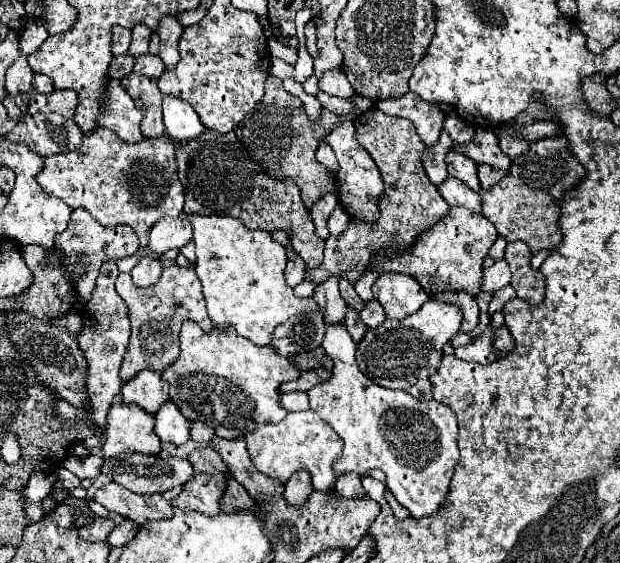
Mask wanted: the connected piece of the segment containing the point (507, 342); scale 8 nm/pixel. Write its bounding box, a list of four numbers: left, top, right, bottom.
[492,325,516,357]

